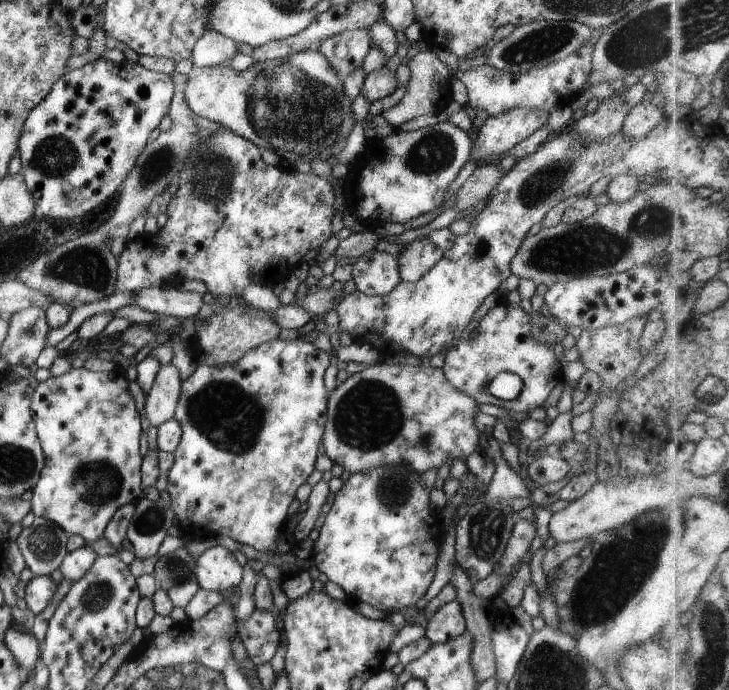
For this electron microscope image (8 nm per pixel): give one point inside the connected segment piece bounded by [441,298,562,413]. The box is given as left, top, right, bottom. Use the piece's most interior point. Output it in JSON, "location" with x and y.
{"location":[502,341]}

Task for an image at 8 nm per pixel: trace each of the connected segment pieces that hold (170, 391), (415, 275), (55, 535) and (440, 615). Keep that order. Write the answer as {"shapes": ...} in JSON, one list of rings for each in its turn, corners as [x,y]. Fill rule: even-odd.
{"shapes":[[[[169,362],[159,367],[144,400],[144,411],[150,426],[158,427],[173,419],[180,395],[180,384],[179,372],[173,364]]],[[[426,237],[412,240],[396,256],[401,281],[414,283],[443,256],[442,250]]],[[[35,517],[28,527],[22,527],[14,540],[33,575],[49,575],[67,554],[68,534],[43,517]]],[[[457,599],[442,604],[426,623],[425,636],[432,643],[447,642],[466,631],[462,606]]]]}

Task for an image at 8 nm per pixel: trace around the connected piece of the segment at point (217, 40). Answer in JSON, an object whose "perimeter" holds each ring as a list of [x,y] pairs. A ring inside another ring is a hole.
{"perimeter":[[[213,30],[202,32],[190,52],[192,64],[199,68],[227,64],[235,56],[235,43]]]}

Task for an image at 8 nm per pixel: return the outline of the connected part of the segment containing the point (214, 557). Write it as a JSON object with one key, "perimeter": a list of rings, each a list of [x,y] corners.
{"perimeter":[[[223,546],[205,549],[194,561],[194,575],[201,589],[226,594],[241,580],[242,566],[233,553]]]}

